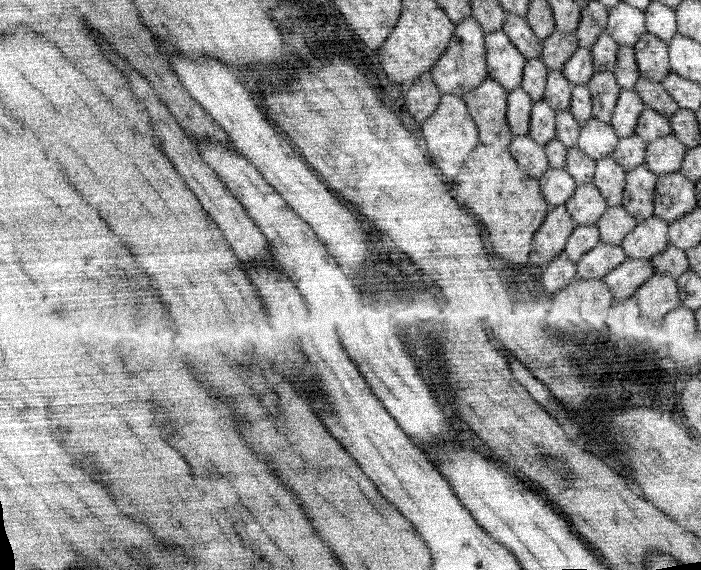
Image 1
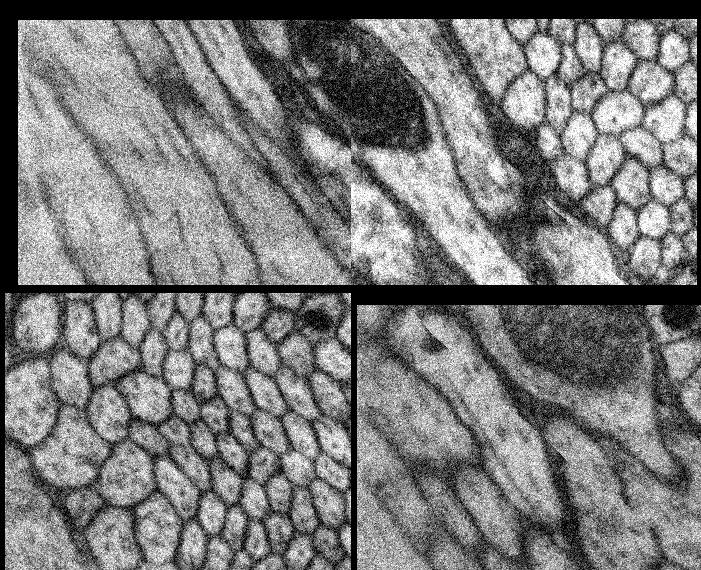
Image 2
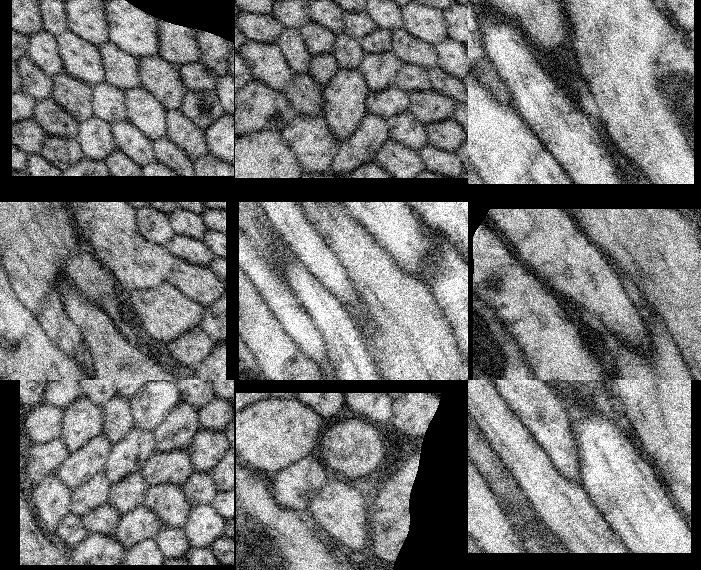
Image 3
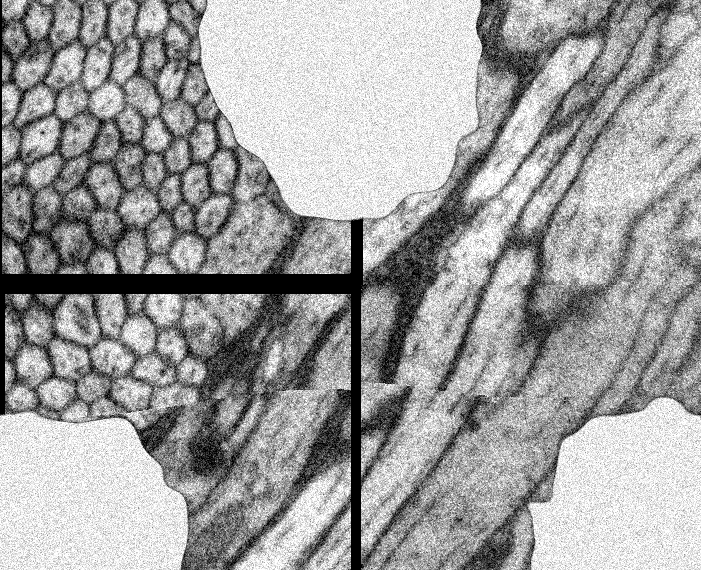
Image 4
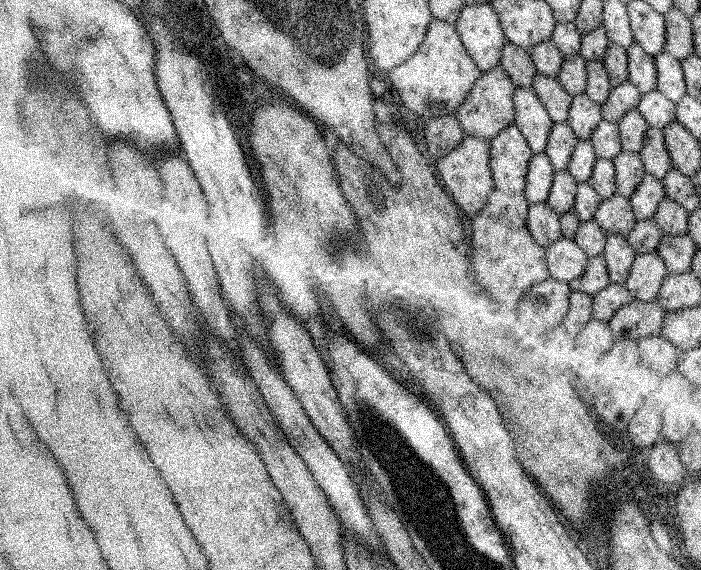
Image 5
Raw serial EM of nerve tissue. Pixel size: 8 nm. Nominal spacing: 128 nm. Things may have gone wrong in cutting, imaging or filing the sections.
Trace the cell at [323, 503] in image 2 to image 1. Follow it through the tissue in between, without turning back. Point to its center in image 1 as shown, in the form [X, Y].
[653, 54]

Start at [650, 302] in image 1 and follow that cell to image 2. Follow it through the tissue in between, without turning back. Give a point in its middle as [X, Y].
[633, 190]

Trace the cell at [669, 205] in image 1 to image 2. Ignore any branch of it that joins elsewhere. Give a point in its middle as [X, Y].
[652, 83]

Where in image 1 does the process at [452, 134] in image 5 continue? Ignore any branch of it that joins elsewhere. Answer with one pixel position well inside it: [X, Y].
[424, 99]

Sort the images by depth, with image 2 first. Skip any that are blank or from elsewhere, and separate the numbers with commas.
2, 5, 3, 4, 1

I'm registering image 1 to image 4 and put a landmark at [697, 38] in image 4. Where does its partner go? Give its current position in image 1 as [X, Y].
[30, 30]

